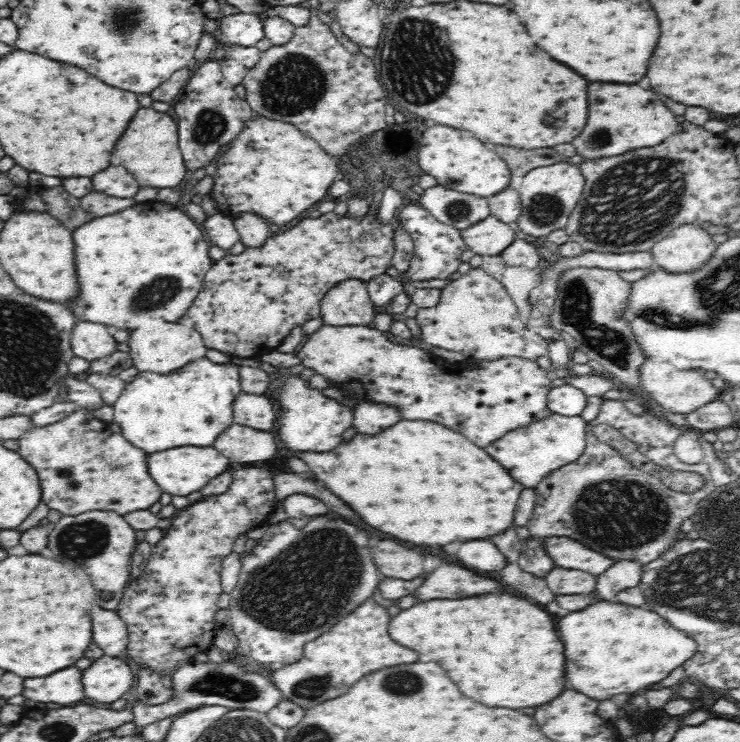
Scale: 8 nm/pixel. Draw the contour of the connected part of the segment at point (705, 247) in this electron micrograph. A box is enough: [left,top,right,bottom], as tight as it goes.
[650,224,717,274]

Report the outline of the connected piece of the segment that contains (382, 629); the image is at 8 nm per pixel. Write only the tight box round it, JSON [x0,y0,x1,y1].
[268,598,418,710]

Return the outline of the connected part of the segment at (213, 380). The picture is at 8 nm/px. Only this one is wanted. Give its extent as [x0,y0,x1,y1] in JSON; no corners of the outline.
[112,357,242,454]

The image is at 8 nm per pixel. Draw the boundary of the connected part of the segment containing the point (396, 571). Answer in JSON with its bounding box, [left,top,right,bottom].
[372,540,424,580]

